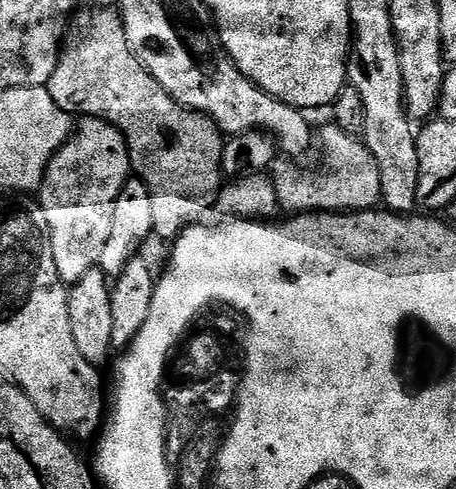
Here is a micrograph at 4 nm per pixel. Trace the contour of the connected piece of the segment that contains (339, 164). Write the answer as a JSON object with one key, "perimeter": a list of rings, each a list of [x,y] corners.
{"perimeter":[[[329,125],[323,133],[321,147],[323,159],[319,173],[315,175],[287,161],[274,168],[271,178],[280,208],[291,215],[308,212],[368,212],[378,208],[383,197],[381,171],[366,142],[339,126]]]}

